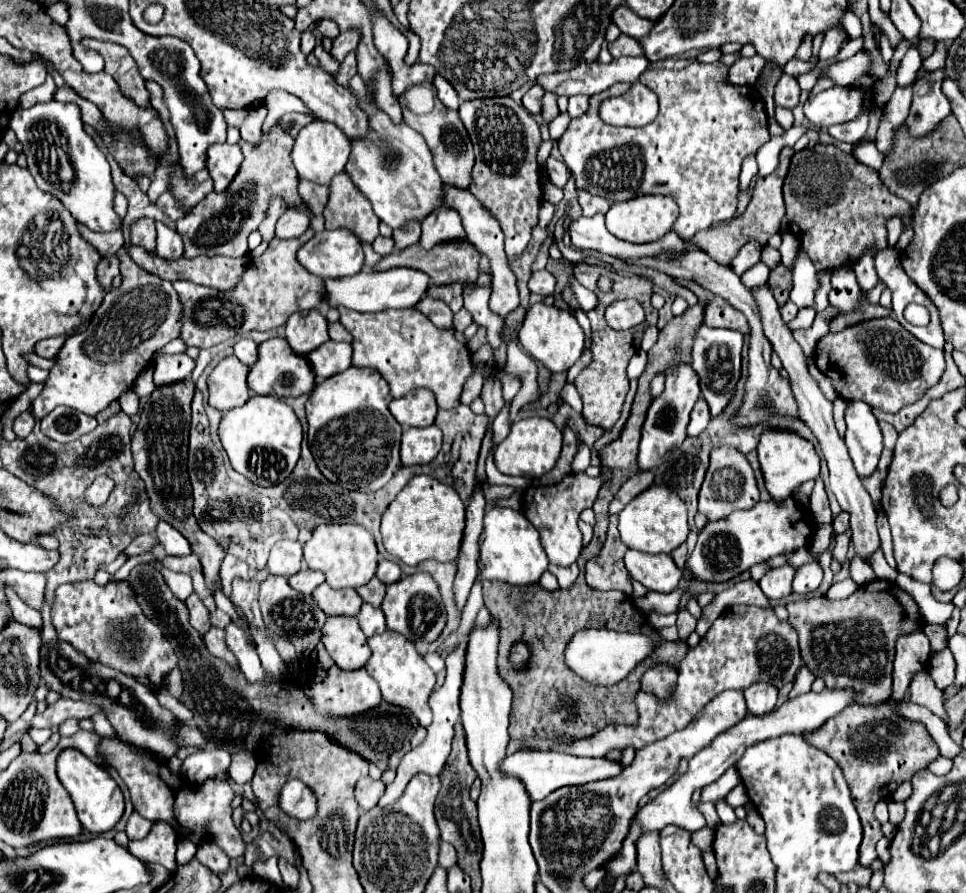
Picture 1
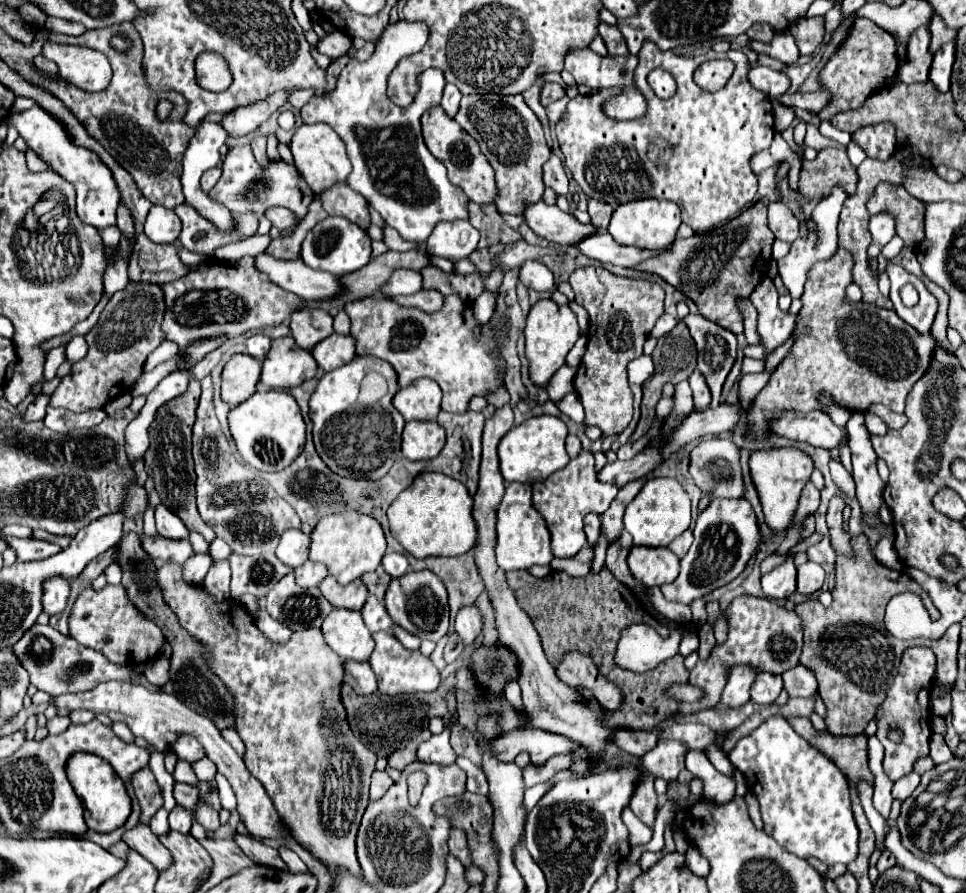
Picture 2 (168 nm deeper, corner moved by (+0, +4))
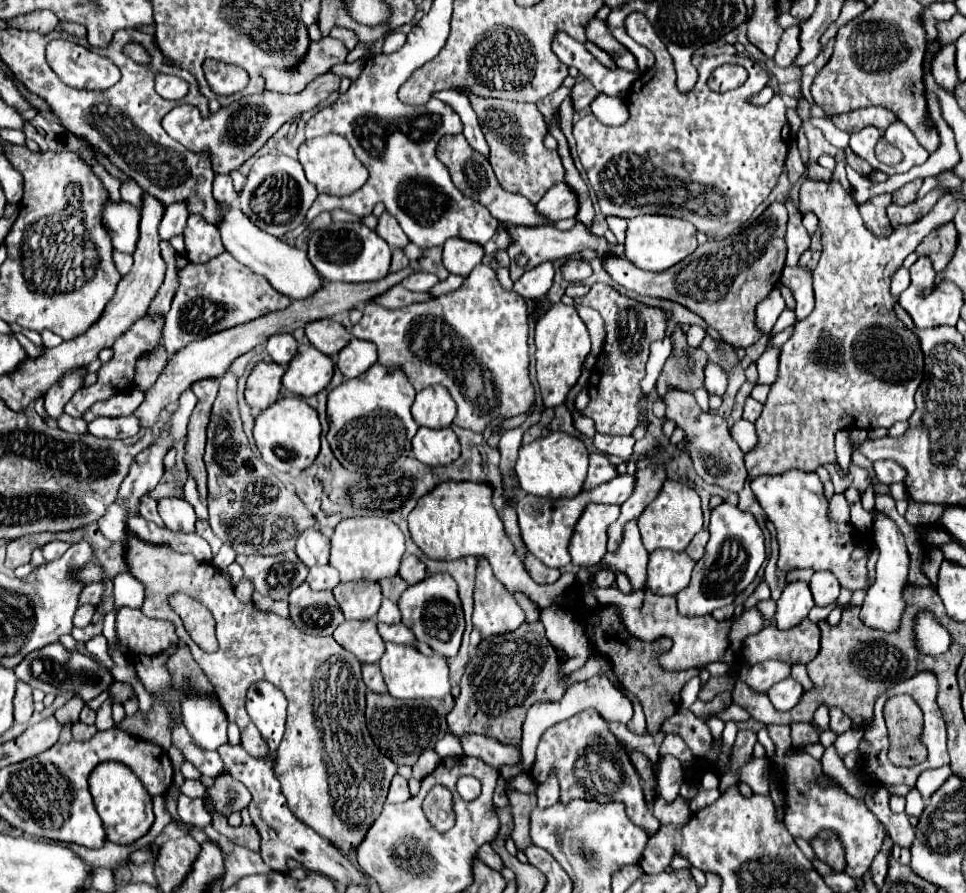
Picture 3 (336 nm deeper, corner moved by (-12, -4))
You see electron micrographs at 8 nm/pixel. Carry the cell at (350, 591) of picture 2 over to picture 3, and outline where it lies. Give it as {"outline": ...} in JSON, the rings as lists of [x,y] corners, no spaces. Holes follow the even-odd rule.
{"outline":[[[372,581],[340,583],[332,593],[346,619],[374,619],[382,603],[380,585]]]}

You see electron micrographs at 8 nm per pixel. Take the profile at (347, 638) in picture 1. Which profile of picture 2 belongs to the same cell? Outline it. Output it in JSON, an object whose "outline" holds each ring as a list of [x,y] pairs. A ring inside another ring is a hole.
{"outline":[[[334,609],[322,623],[322,633],[326,643],[342,657],[354,661],[368,661],[374,639],[364,625],[360,611]]]}

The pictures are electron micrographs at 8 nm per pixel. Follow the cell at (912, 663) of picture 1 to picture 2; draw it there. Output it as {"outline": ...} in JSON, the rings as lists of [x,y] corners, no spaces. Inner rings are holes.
{"outline":[[[912,647],[912,649],[908,649],[902,655],[902,663],[900,663],[898,675],[896,675],[892,687],[888,689],[884,703],[880,705],[880,709],[876,709],[876,723],[878,723],[876,737],[884,745],[882,767],[884,767],[884,773],[892,781],[898,781],[900,777],[908,775],[912,771],[914,761],[920,759],[920,757],[926,757],[928,751],[930,751],[932,727],[930,727],[930,709],[928,709],[926,701],[930,697],[934,669],[936,669],[936,657],[934,657],[934,653],[928,647]],[[892,723],[896,723],[896,727],[902,729],[902,733],[904,733],[900,743],[892,743],[886,737],[888,729],[892,729]]]}

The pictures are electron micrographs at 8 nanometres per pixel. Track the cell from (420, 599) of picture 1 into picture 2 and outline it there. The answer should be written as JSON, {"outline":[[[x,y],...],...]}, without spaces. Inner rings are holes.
{"outline":[[[408,571],[404,577],[392,579],[388,591],[386,591],[386,609],[396,625],[404,627],[412,635],[420,639],[438,641],[448,633],[448,597],[444,583],[432,573],[432,571]]]}

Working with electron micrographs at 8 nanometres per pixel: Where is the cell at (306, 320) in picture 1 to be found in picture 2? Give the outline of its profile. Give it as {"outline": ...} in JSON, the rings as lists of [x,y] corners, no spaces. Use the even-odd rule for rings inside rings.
{"outline":[[[300,309],[292,313],[292,337],[302,349],[312,349],[316,343],[334,333],[332,315],[324,309]]]}

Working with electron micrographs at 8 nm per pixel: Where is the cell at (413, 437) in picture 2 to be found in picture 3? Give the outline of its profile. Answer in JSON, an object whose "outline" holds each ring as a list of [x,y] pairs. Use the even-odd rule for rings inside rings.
{"outline":[[[420,427],[412,441],[414,457],[430,467],[448,465],[460,457],[460,443],[456,433],[450,427],[428,429]]]}

